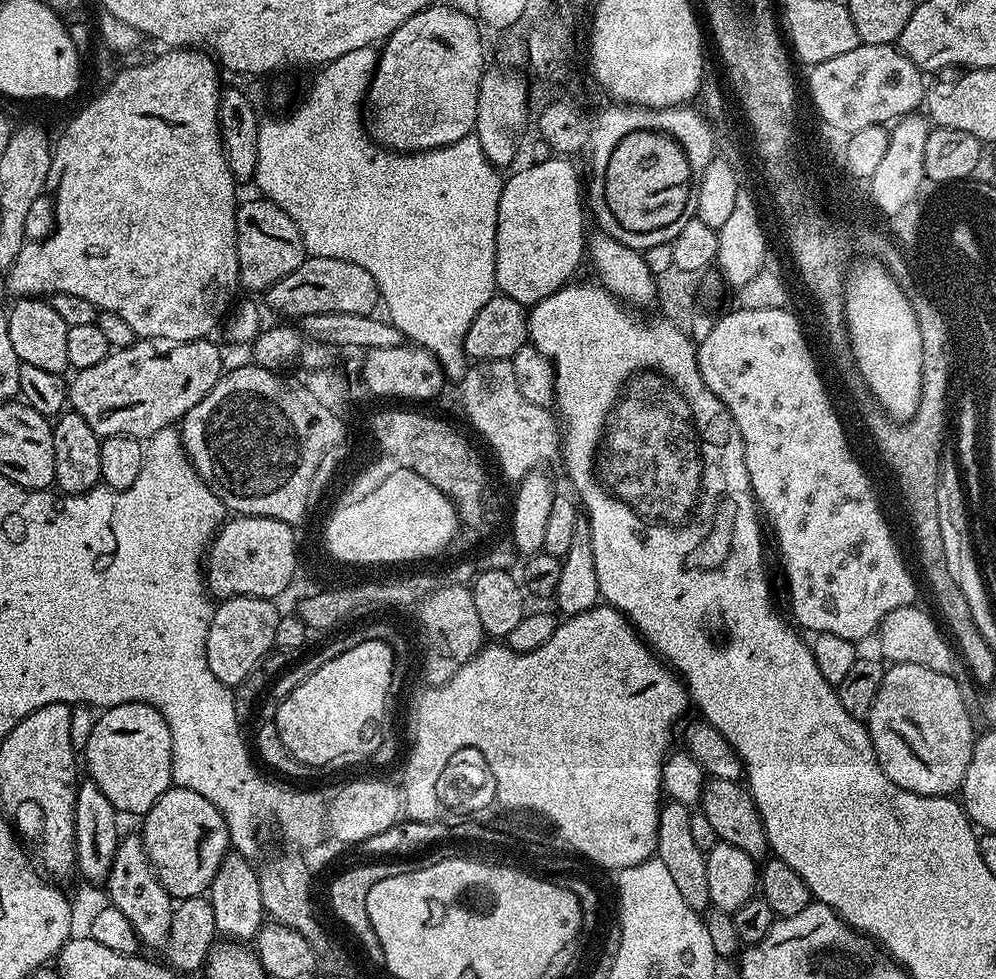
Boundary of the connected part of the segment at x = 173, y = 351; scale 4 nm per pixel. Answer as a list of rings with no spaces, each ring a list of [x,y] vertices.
[[[140,338],[130,346],[109,351],[105,360],[89,368],[81,368],[75,373],[76,377],[71,377],[68,385],[68,402],[71,411],[76,412],[82,418],[86,418],[86,426],[90,426],[90,430],[94,430],[94,434],[98,437],[134,436],[137,438],[151,438],[158,430],[183,421],[186,413],[190,411],[195,404],[202,402],[202,398],[206,398],[206,394],[210,394],[210,390],[220,380],[222,369],[225,367],[225,365],[223,366],[224,360],[220,357],[219,346],[211,344],[212,342],[213,341],[208,338],[203,340],[187,340],[186,342],[174,342],[170,338]]]

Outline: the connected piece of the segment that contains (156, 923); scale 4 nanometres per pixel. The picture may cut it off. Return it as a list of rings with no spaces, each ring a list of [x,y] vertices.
[[[125,835],[121,839],[114,854],[114,862],[110,866],[110,874],[106,881],[107,888],[108,896],[112,899],[109,900],[111,907],[122,910],[122,914],[126,914],[130,926],[134,926],[141,945],[145,949],[163,949],[167,945],[170,934],[174,900],[162,886],[160,879],[156,877],[156,871],[152,869],[152,863],[149,862],[144,849],[143,839],[139,835]]]

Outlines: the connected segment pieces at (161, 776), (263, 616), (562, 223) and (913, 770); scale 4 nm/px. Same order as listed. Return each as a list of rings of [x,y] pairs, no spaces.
[[[119,704],[113,708],[103,709],[95,717],[93,722],[93,730],[90,732],[89,741],[82,751],[82,760],[88,763],[87,775],[96,783],[98,790],[102,790],[102,794],[106,794],[106,798],[110,798],[110,802],[116,807],[117,813],[133,812],[136,818],[143,817],[145,812],[150,810],[150,806],[154,806],[154,802],[158,802],[158,798],[162,798],[162,794],[166,794],[166,790],[173,787],[172,783],[172,739],[170,738],[170,726],[166,726],[166,718],[162,718],[162,714],[154,706],[149,704]]]
[[[229,596],[215,605],[206,638],[206,662],[210,662],[210,671],[218,682],[240,684],[256,663],[273,651],[282,615],[274,605],[272,600],[257,596]]]
[[[552,159],[556,160],[540,160],[525,168],[517,167],[517,172],[502,183],[496,227],[496,286],[499,295],[514,298],[525,306],[550,298],[550,294],[565,287],[575,277],[572,275],[575,274],[580,259],[583,261],[586,256],[586,240],[585,237],[580,237],[584,228],[576,224],[576,220],[586,216],[581,173],[580,176],[576,173],[575,166],[568,161],[571,159]]]
[[[892,664],[885,671],[866,727],[886,778],[902,790],[923,796],[946,796],[963,785],[974,735],[972,716],[954,677],[913,664]]]

